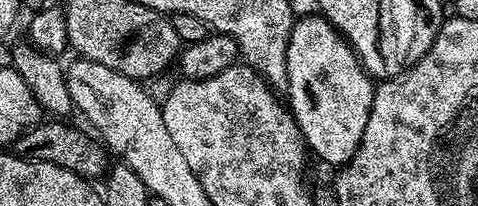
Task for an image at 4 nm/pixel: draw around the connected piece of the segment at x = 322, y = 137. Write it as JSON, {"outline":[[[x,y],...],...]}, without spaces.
{"outline":[[[301,16],[294,21],[291,40],[287,46],[287,95],[289,94],[287,106],[292,113],[293,119],[297,122],[297,126],[301,129],[301,136],[305,140],[306,147],[308,147],[312,153],[314,150],[327,165],[333,166],[332,168],[344,166],[345,163],[351,160],[351,156],[355,156],[355,152],[363,140],[363,128],[367,128],[367,116],[371,116],[374,89],[374,79],[370,78],[369,73],[361,67],[357,53],[349,47],[349,41],[346,40],[324,16]]]}

